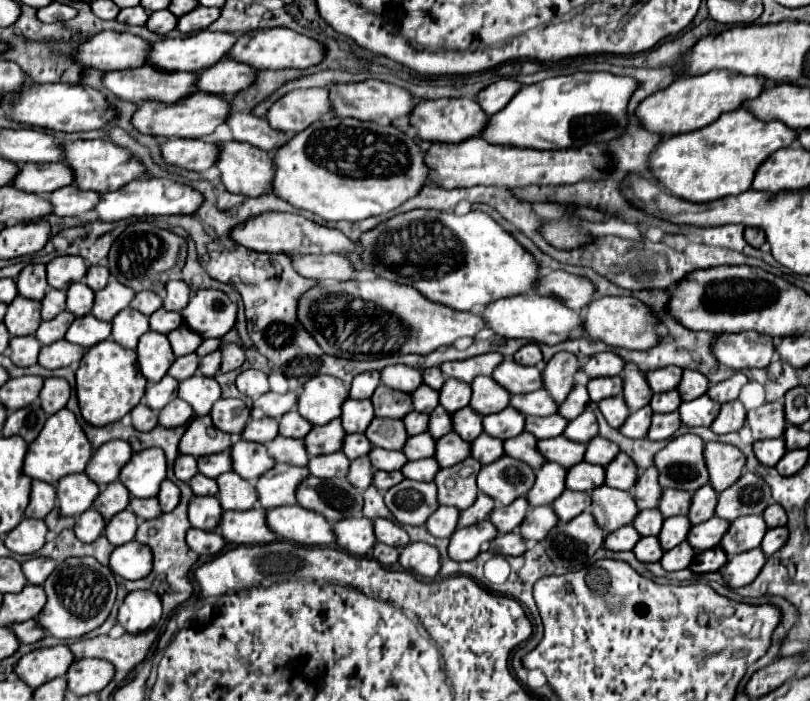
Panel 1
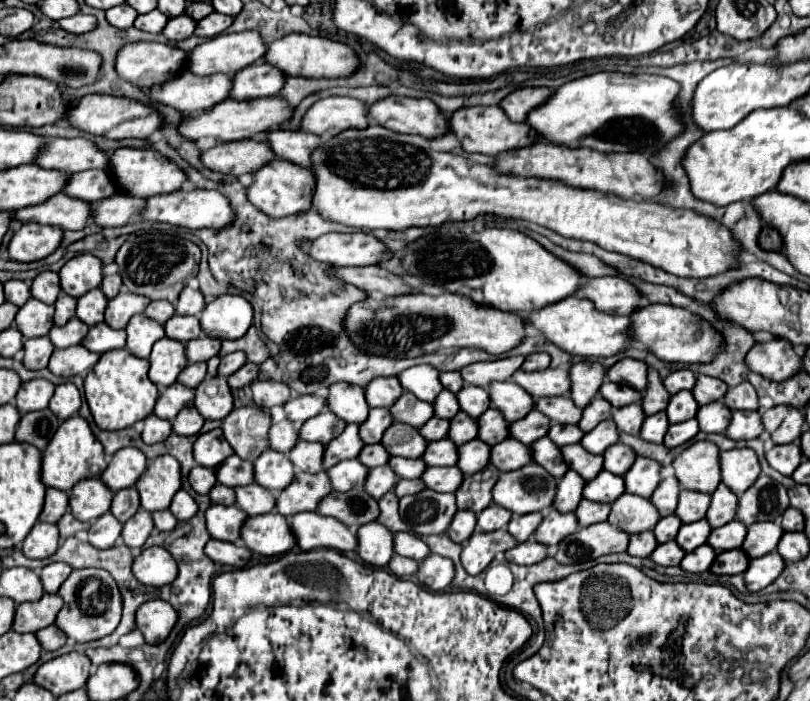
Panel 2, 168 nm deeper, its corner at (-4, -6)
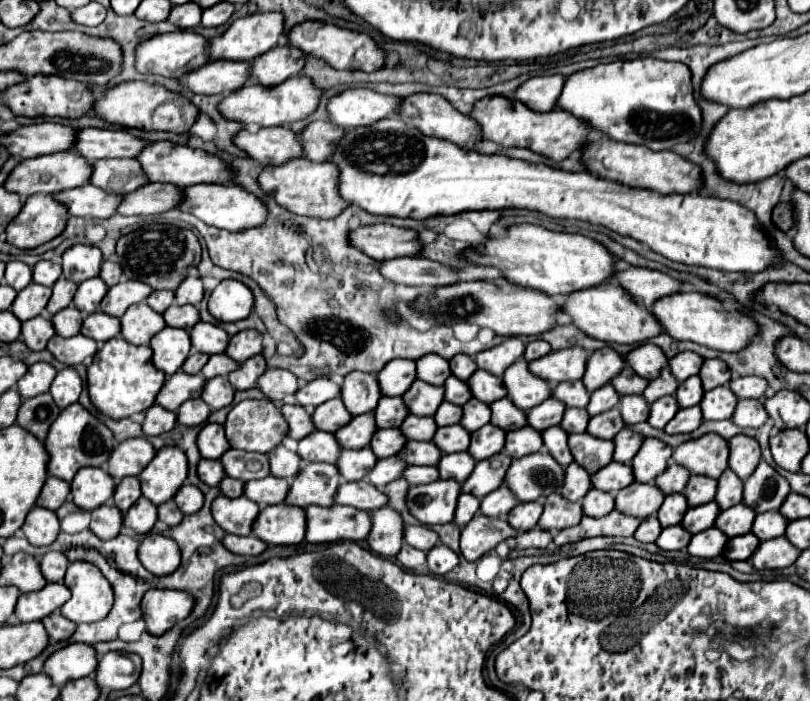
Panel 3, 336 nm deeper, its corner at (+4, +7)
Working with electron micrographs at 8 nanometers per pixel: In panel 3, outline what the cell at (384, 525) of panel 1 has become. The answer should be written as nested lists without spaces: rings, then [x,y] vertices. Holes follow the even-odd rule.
[[[418,524],[418,526],[406,526],[404,540],[406,540],[406,544],[410,544],[412,548],[430,552],[430,550],[438,544],[440,536],[438,536],[430,526],[426,528],[424,524]]]

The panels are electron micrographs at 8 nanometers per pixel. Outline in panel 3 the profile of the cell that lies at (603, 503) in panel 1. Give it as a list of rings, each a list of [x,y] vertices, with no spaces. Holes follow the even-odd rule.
[[[634,482],[616,494],[616,508],[628,516],[648,518],[660,510],[664,498],[666,496],[658,486]]]

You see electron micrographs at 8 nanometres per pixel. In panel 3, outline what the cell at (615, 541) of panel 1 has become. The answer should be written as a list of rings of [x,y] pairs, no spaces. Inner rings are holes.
[[[650,516],[650,518],[642,520],[642,524],[638,526],[634,538],[640,540],[640,542],[656,542],[656,538],[660,536],[660,532],[662,532],[662,526],[660,526],[658,518]]]

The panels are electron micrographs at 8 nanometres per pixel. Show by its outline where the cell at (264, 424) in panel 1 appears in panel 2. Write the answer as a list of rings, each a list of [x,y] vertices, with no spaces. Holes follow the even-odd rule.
[[[288,419],[276,423],[270,427],[270,447],[278,451],[290,451],[298,441],[298,431],[296,425],[290,423]]]

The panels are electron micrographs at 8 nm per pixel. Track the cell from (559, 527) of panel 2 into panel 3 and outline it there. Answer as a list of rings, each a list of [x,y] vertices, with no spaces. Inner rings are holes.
[[[550,494],[544,502],[544,514],[540,516],[538,526],[542,530],[562,530],[568,526],[576,526],[582,520],[582,504],[570,502],[560,494]]]

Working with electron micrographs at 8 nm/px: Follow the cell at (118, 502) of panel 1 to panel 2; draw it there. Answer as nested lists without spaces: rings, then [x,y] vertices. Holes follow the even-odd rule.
[[[128,487],[128,489],[122,489],[114,495],[112,499],[112,507],[110,507],[110,513],[120,521],[120,523],[126,523],[140,507],[140,497],[138,497],[138,491],[136,487]]]

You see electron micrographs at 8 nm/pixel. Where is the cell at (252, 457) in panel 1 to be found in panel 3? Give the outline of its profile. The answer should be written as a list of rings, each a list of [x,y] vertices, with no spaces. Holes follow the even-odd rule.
[[[278,446],[274,452],[268,454],[268,458],[270,458],[272,476],[286,478],[286,480],[294,478],[294,474],[298,474],[298,468],[302,464],[302,458],[296,452],[286,450],[284,446]]]

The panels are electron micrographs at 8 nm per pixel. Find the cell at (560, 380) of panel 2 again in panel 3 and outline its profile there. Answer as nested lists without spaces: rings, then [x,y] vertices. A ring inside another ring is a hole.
[[[572,346],[532,360],[530,370],[552,384],[558,384],[564,380],[580,380],[586,370],[586,360],[588,352],[580,346]]]

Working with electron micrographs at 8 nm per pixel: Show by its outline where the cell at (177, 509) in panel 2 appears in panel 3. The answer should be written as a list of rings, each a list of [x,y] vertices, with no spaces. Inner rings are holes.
[[[184,484],[174,496],[174,500],[184,514],[196,514],[204,506],[204,494],[192,484]]]

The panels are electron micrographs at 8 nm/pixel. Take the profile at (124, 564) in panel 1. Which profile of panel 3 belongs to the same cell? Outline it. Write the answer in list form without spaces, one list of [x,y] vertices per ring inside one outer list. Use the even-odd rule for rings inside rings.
[[[148,534],[138,550],[138,558],[146,570],[156,576],[168,576],[180,566],[180,546],[174,538]]]

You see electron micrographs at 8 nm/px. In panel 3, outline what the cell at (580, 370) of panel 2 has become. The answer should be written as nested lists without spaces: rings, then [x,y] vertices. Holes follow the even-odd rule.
[[[606,346],[606,348],[590,354],[582,382],[586,384],[586,390],[594,392],[594,390],[610,384],[610,380],[616,378],[624,370],[624,366],[626,366],[624,356],[618,354],[614,348]]]

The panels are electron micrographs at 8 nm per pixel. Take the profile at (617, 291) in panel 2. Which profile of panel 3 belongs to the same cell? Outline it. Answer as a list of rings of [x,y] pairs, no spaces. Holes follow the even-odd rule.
[[[630,266],[628,270],[620,270],[614,276],[614,280],[618,280],[618,284],[626,292],[630,292],[640,306],[644,306],[648,310],[652,308],[652,304],[656,300],[682,290],[682,280],[676,280],[666,272],[638,268],[638,266]]]

